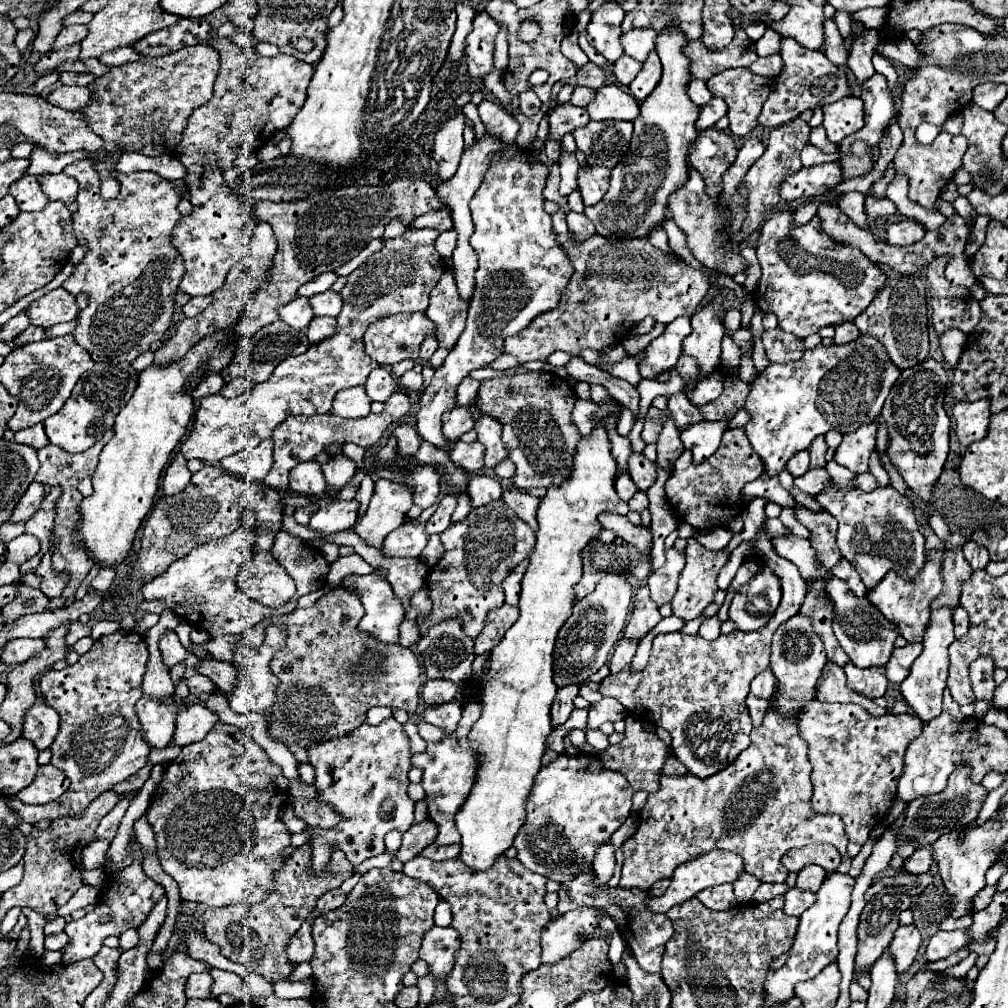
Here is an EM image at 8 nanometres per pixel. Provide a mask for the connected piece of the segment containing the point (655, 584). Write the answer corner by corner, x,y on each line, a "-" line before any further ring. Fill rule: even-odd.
668,549
664,567
660,567
648,577
650,597
656,605
664,605
672,601
672,595
676,593
676,579
682,567
684,567
684,553
678,553
676,549

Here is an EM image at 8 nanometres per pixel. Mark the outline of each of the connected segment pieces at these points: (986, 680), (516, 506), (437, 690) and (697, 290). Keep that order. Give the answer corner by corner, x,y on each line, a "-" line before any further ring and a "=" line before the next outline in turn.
976,659
976,663
972,663
970,667
970,681
972,681
976,701
986,701
990,705
996,689
992,659
=
514,489
514,491
504,491
502,499
516,511
516,515
518,515
522,521
526,521
526,523
532,527
532,531
538,531
536,511
538,511
540,501
542,501
540,497
532,497
532,495
528,495
526,491
=
428,679
422,691
424,703
426,705
440,705
440,703
448,703
456,697
458,685
454,681
448,679
=
562,209
552,215
552,229
574,267
574,275
552,311
538,315
520,333
504,339
504,353
514,355
520,365
536,359
546,361
558,349
568,355
580,355
582,349
600,351
612,347
644,317
660,323
670,323
682,315
690,317
706,297
712,273
718,273
706,267
696,269
676,253
664,253
642,237
618,239
592,235
586,241
576,241
566,227
566,213

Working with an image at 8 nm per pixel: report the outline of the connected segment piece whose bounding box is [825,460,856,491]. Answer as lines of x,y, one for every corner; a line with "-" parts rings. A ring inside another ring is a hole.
834,460
826,462
825,469
838,489
847,491
856,488
853,482
854,473
837,464

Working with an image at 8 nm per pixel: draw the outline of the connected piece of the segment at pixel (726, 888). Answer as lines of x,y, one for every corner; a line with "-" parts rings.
732,883
708,887
708,889
700,891
696,895
696,899
700,899
710,909
728,909
728,907
736,907
738,905
738,901
736,901
736,897
732,893

